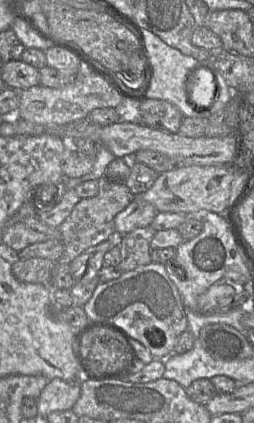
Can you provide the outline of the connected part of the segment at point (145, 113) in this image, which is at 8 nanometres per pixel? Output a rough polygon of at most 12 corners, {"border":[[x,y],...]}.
{"border":[[144,99],[140,123],[177,134],[183,115],[172,103]]}

